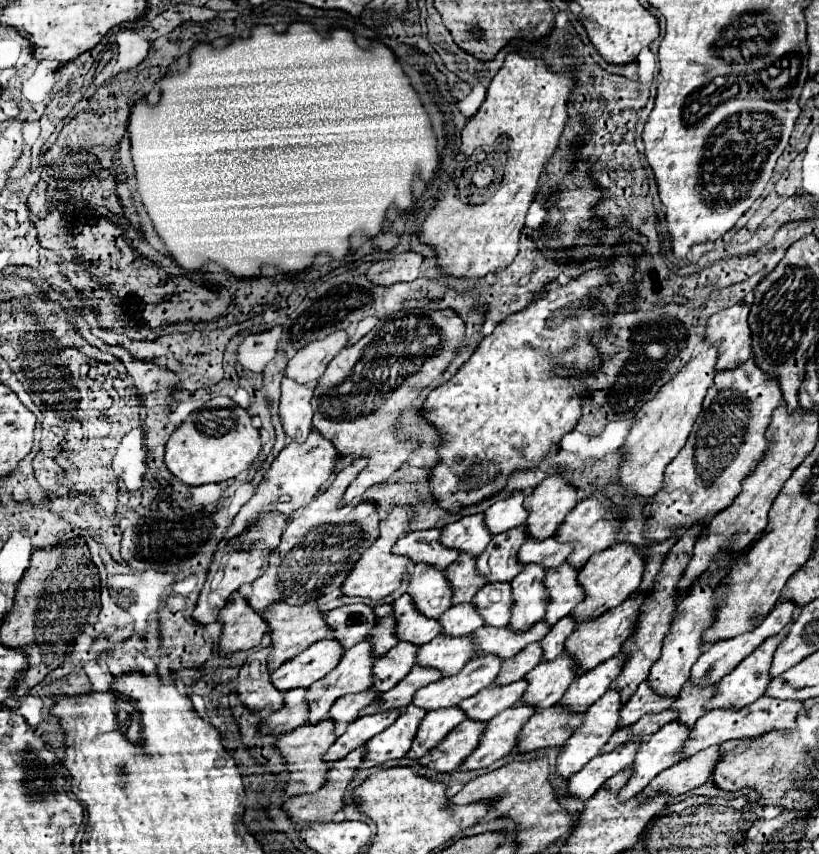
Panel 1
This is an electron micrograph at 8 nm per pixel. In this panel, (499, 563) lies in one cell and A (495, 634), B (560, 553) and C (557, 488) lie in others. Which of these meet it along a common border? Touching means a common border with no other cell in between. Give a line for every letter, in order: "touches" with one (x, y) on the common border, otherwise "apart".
A: apart
B: touches (518, 551)
C: touches (524, 531)

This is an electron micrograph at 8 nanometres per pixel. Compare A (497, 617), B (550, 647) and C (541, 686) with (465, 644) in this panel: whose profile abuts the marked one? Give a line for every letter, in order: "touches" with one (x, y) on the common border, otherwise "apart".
A: apart
B: apart
C: apart

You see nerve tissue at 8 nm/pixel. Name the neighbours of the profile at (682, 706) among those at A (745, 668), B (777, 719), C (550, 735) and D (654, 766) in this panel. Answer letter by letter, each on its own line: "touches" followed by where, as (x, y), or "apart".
A: touches (710, 699)
B: touches (696, 720)
C: apart
D: touches (682, 724)

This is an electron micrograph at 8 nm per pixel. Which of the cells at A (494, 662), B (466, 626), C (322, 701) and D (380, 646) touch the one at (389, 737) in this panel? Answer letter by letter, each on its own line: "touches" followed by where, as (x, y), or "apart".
A: touches (419, 707)
B: apart
C: apart
D: apart

